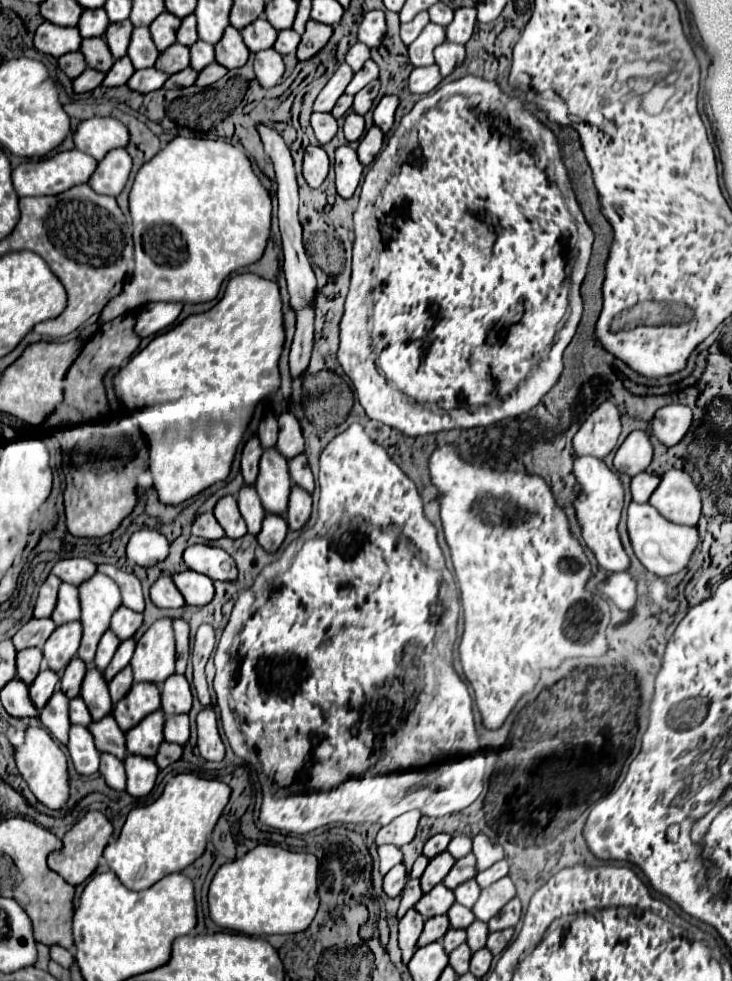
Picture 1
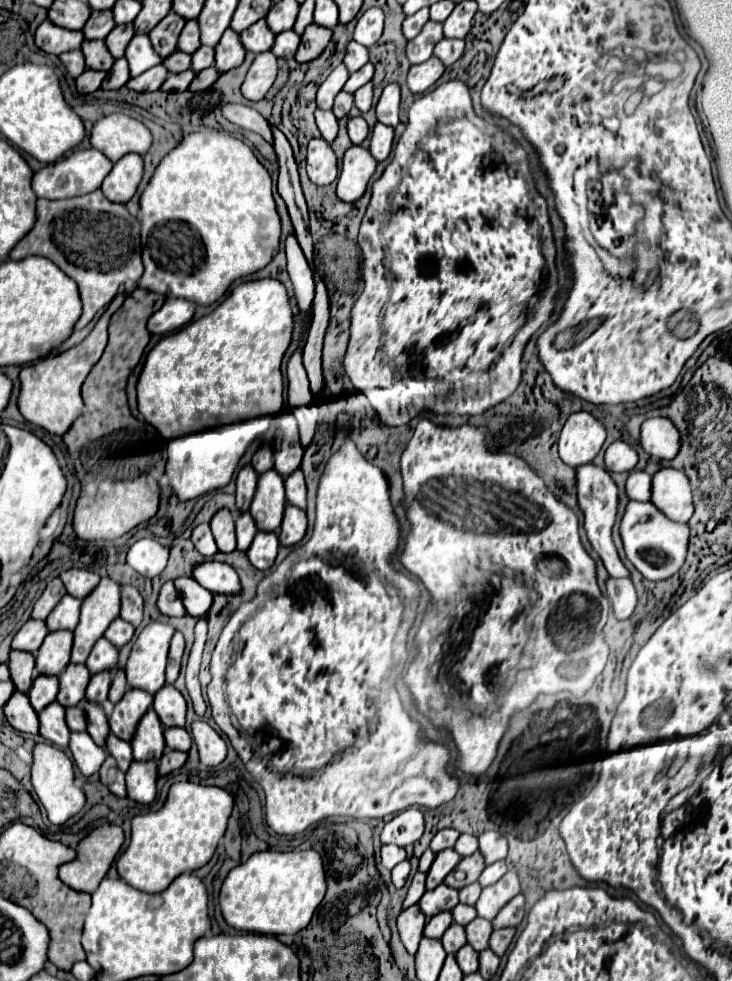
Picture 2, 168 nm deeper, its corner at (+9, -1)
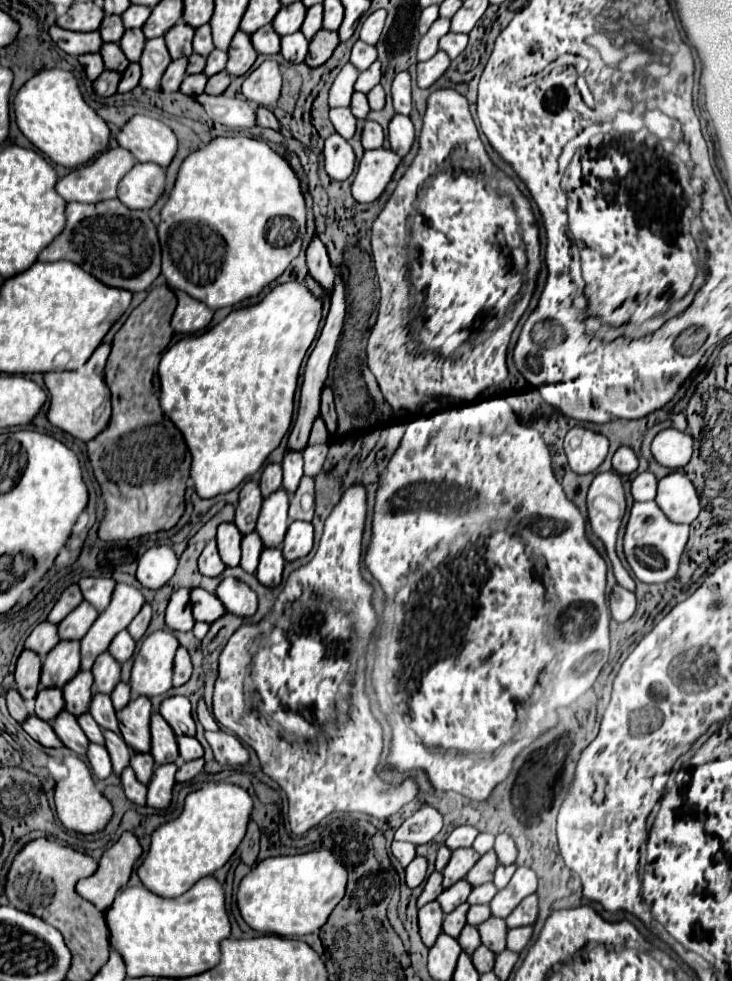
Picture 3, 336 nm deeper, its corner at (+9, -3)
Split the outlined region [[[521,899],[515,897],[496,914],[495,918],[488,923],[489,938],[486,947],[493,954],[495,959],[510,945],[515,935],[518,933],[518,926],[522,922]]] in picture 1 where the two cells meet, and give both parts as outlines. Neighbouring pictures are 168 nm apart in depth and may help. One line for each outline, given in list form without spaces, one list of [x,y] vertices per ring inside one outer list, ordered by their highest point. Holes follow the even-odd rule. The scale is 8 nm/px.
[[[515,897],[496,914],[495,918],[490,919],[488,923],[489,933],[504,930],[505,928],[520,926],[522,922],[522,904],[521,899]]]
[[[510,927],[497,932],[489,933],[486,947],[493,954],[495,959],[503,952],[503,950],[510,945],[515,935],[518,933],[518,928]]]

